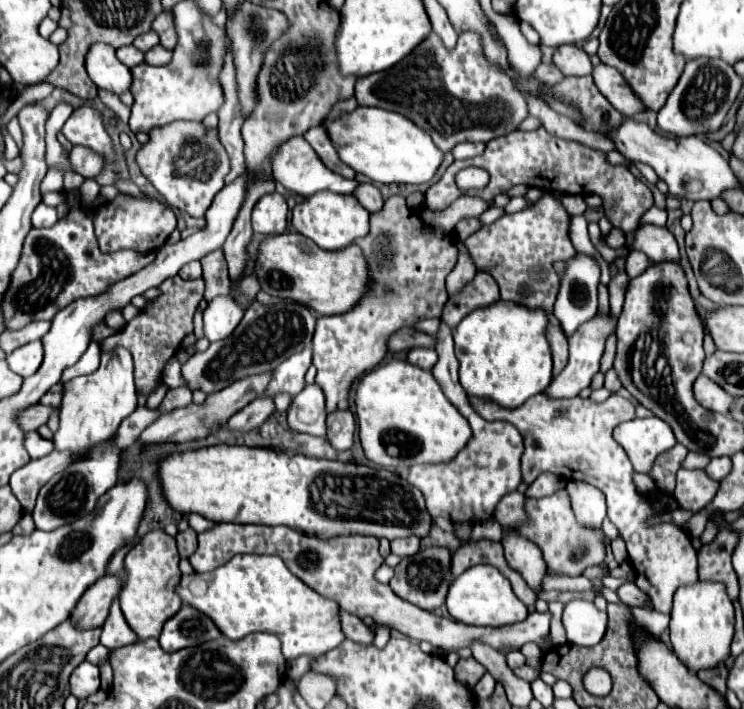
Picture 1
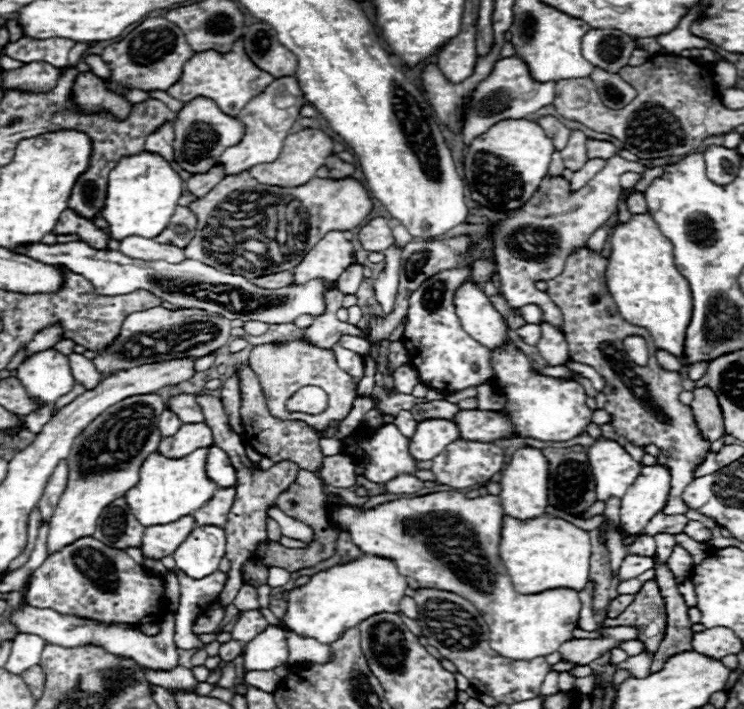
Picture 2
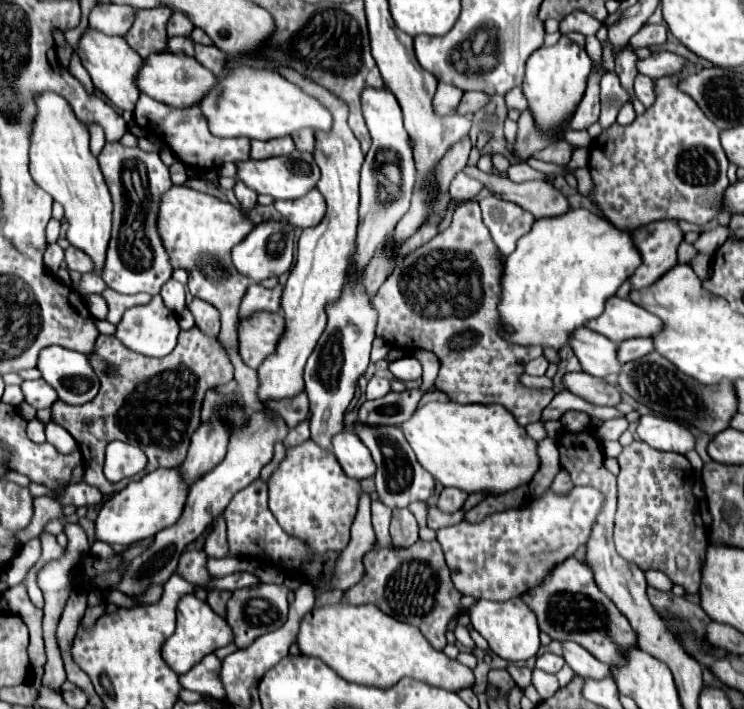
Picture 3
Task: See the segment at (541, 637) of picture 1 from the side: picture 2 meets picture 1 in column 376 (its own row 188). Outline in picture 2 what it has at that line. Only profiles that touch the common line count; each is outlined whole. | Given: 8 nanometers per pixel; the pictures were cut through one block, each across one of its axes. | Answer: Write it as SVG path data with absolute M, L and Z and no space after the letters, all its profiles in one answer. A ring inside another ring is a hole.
M614 156L608 160L606 168L602 168L584 188L574 194L570 194L570 182L566 182L564 178L556 178L550 182L546 176L530 204L524 204L512 218L506 218L498 230L492 230L494 256L500 272L500 288L506 294L510 306L520 308L526 304L536 304L542 308L542 322L548 322L562 332L562 312L556 304L550 304L550 298L542 298L536 282L550 280L562 274L564 260L570 250L584 246L590 234L612 216L622 192L618 178L624 172L642 174L644 170L646 168L638 162L628 162L620 156ZM540 196L546 196L546 200L540 202Z

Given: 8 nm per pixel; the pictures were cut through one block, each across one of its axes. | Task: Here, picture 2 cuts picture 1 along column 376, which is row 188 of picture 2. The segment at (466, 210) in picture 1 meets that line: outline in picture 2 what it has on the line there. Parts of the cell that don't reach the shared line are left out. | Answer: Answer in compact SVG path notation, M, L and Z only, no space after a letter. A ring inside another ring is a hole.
M246 170L224 178L188 208L196 216L196 234L184 248L186 258L196 258L222 272L234 272L252 280L296 268L326 232L358 228L370 214L372 200L354 178L314 178L304 186L280 188L260 184Z

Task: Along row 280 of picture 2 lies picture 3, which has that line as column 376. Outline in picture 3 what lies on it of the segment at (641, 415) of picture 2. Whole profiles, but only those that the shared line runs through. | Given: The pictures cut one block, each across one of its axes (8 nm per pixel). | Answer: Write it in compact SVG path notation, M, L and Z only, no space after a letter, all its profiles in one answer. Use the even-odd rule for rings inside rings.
M418 540L408 548L376 548L364 556L362 580L348 588L342 596L342 604L376 604L384 614L394 616L400 622L418 626L432 648L442 650L446 646L446 626L452 616L462 614L462 594L452 586L450 570L444 562L442 548L436 540Z

